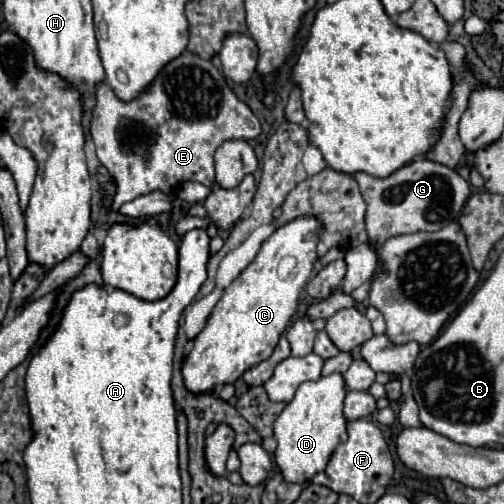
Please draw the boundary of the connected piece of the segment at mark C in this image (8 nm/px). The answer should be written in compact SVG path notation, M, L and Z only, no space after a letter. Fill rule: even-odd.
M310 217L294 219L276 229L262 243L256 259L224 289L182 365L184 385L190 393L212 393L222 385L234 383L244 371L256 367L272 355L280 335L286 331L296 313L298 295L308 283L312 265L318 259L318 229L320 223Z

